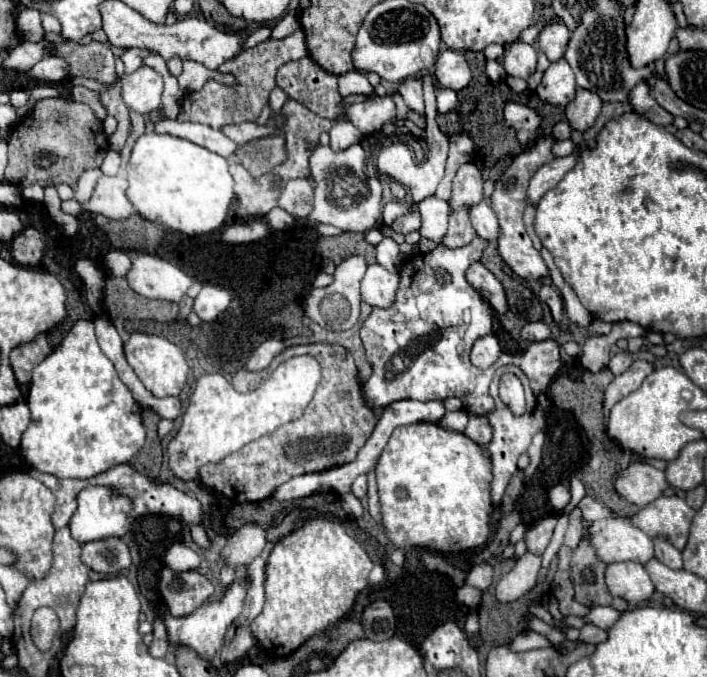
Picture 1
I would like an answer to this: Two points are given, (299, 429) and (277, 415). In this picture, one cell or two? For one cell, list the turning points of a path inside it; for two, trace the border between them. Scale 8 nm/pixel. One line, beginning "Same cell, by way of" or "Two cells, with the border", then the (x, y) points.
Two cells, with the border (249, 443), (259, 440), (262, 436), (266, 436), (266, 434), (275, 432), (280, 426), (288, 422), (301, 418), (308, 404), (312, 401), (315, 392)

